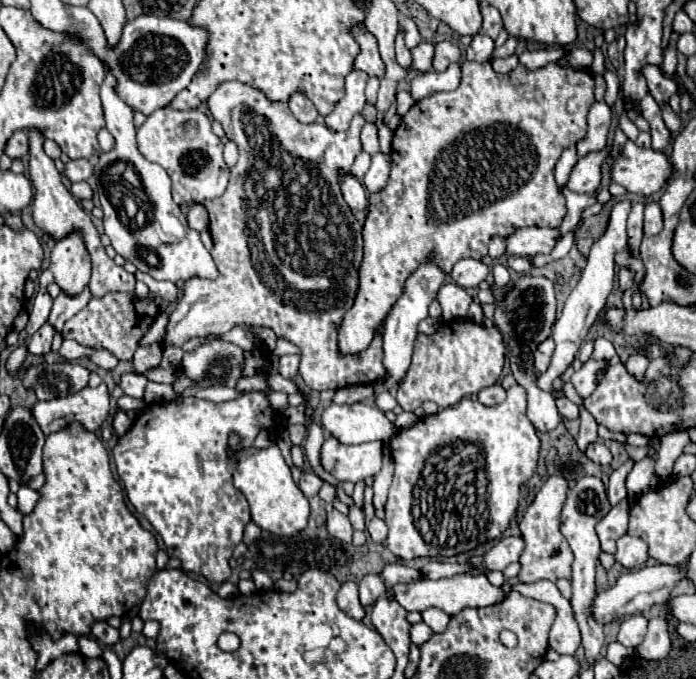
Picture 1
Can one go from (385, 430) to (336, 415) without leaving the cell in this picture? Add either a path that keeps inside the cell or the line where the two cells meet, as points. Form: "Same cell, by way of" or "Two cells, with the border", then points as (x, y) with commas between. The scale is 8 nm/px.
Same cell, by way of (361, 420)

